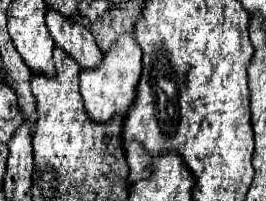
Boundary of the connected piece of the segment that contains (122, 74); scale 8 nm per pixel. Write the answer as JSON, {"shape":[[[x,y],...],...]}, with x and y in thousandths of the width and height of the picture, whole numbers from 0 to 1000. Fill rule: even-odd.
{"shape":[[[462,174],[387,284],[380,333],[312,343],[297,363],[305,473],[320,502],[320,552],[342,602],[402,612],[432,572],[470,582],[485,532],[500,532],[515,483],[515,423],[530,393],[530,234],[508,204],[508,174]]]}

